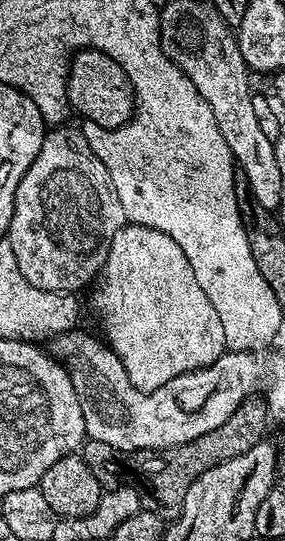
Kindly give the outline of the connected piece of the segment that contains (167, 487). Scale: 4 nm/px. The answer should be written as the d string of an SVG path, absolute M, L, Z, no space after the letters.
M252 395L233 411L233 415L229 415L229 419L225 419L225 423L221 423L221 427L213 427L213 431L205 431L205 435L174 445L172 449L142 449L127 454L117 447L109 447L109 443L87 439L81 446L81 456L94 473L107 472L115 477L119 469L127 468L126 480L137 491L140 506L170 523L181 515L185 495L195 480L209 471L209 467L217 467L217 463L225 463L225 459L237 459L237 455L245 455L249 447L257 447L257 443L268 436L267 421L267 402L262 396Z

